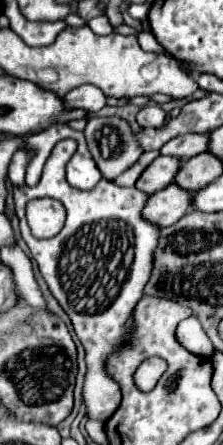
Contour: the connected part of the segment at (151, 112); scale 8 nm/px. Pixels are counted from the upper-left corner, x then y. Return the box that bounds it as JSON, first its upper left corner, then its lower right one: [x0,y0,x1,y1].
[137,105,165,127]

